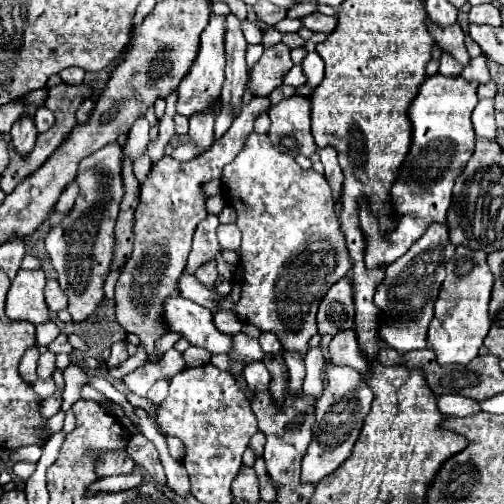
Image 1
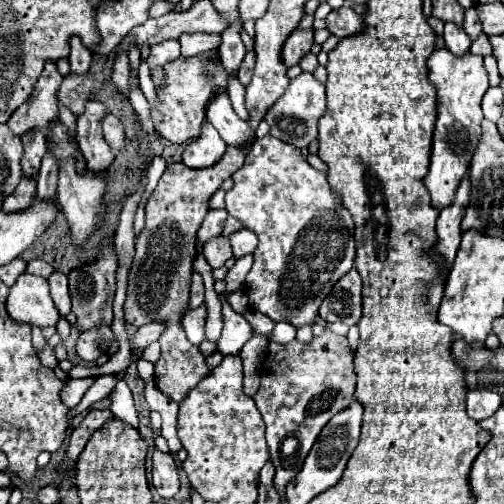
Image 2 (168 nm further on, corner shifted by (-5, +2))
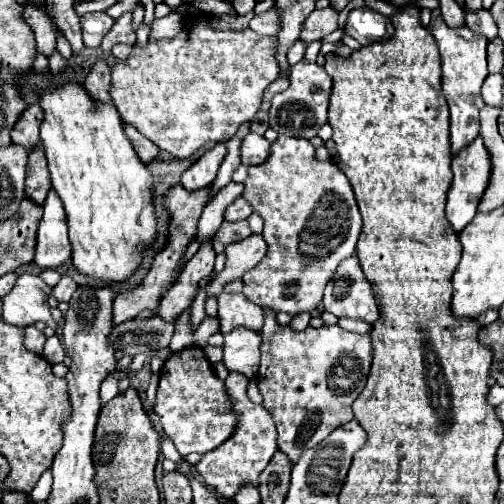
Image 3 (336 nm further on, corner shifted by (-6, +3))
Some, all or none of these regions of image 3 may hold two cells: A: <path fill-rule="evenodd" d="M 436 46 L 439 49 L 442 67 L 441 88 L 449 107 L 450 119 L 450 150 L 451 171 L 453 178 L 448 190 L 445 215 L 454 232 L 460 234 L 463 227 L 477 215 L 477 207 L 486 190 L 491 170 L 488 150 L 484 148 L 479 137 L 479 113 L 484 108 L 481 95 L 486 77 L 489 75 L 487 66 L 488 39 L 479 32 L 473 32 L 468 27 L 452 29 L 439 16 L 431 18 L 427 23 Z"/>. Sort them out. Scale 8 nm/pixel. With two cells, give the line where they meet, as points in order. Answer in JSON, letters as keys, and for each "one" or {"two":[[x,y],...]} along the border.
{"A":{"two":[[478,135],[465,146],[452,158]]}}

